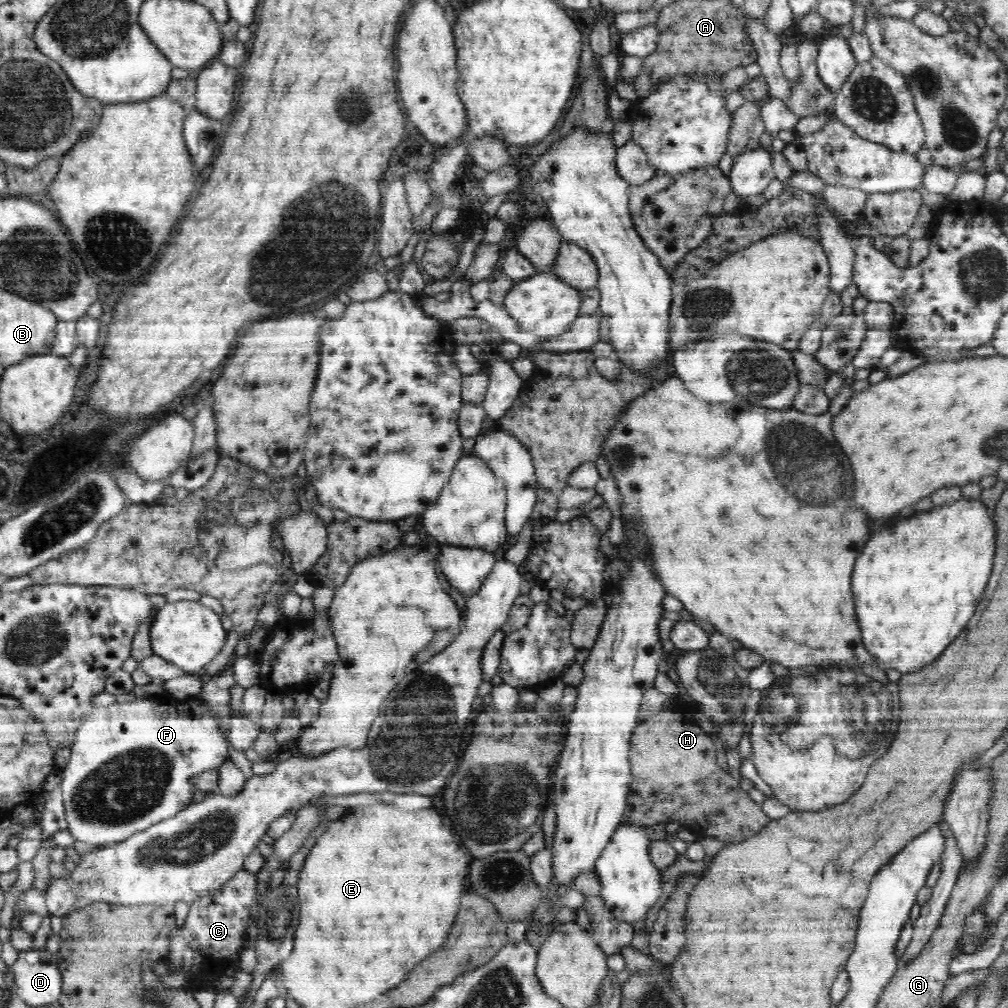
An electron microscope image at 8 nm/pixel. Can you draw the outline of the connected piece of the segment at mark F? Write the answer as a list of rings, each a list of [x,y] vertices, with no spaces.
[[[148,698],[122,703],[115,702],[109,706],[92,708],[90,715],[86,716],[84,722],[90,722],[90,724],[84,724],[86,728],[82,728],[82,732],[78,732],[78,740],[74,740],[74,752],[72,754],[64,753],[62,755],[60,764],[61,779],[57,784],[62,791],[65,818],[68,822],[67,829],[74,835],[74,839],[82,842],[88,842],[94,845],[122,843],[124,840],[130,839],[130,836],[133,836],[136,832],[146,831],[148,828],[154,827],[154,824],[162,823],[162,820],[177,816],[178,812],[184,810],[184,807],[190,804],[190,799],[193,797],[195,786],[192,780],[199,778],[206,772],[214,771],[228,758],[228,740],[226,740],[226,734],[220,728],[218,716],[214,716],[212,712],[210,714],[204,714],[202,718],[200,716],[194,716],[194,714],[190,714],[190,710],[184,710],[182,706],[178,706],[176,698],[174,700],[168,700],[168,702],[158,702],[158,699]]]

